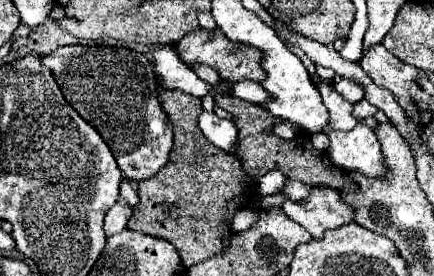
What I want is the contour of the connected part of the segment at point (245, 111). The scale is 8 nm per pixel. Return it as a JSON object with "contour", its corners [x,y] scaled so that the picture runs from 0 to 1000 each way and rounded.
{"contour":[[[495,344],[495,380],[509,388],[509,395],[518,395],[518,402],[528,402],[537,417],[537,438],[541,438],[541,453],[551,467],[546,569],[555,576],[565,627],[574,627],[583,649],[597,649],[615,620],[638,612],[657,641],[698,656],[707,670],[753,670],[753,678],[781,685],[786,699],[823,692],[823,670],[813,656],[804,656],[804,634],[790,612],[772,605],[763,591],[763,576],[744,547],[730,547],[717,525],[717,489],[712,482],[689,482],[689,489],[680,489],[666,511],[647,504],[647,496],[638,496],[638,489],[624,482],[624,467],[634,453],[652,446],[647,424],[629,424],[601,380],[560,366],[560,359],[537,351],[537,344]]]}

